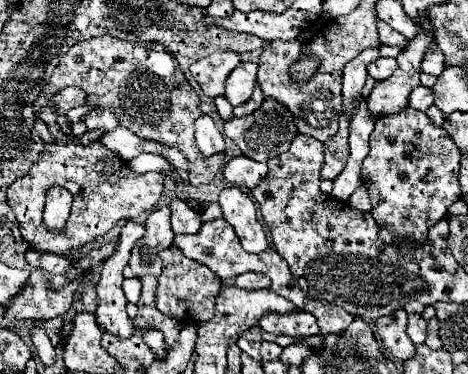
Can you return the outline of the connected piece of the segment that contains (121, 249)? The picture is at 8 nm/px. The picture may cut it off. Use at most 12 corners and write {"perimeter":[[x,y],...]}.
{"perimeter":[[126,221],[96,285],[96,321],[116,337],[132,335],[122,269],[146,233]]}

